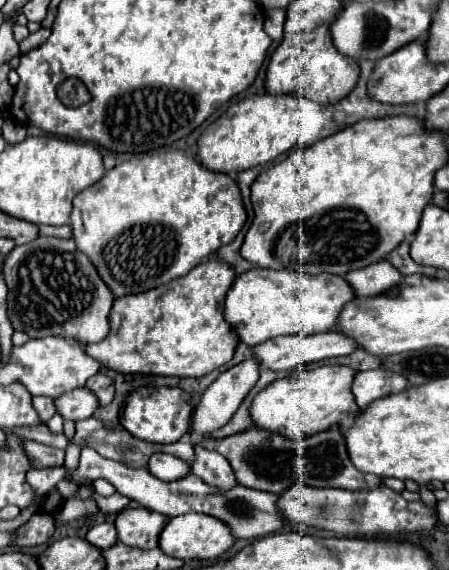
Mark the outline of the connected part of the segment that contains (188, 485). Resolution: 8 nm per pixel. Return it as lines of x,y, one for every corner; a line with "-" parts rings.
83,447
81,449
79,469
77,471
69,471
67,479
75,481
77,485
81,481
107,479
107,481
111,481
115,485
115,489
121,495
125,495
129,499
135,499
143,507
147,507
151,511
157,511
161,515
167,515
167,517
177,517
177,515
185,515
185,513
205,513
205,515
211,515
211,517
223,521
237,539
263,537
263,535
279,531
285,525
285,515
277,507
279,495
275,495
275,493
249,489
249,487
243,487
239,483
233,485
231,489
223,491
223,489
217,489
217,487
205,483
203,479
199,479
193,473
189,473
183,479
167,483
167,481
161,481
161,479
153,477
145,467
143,469
131,469
125,463
115,463
111,459
101,457
91,447

